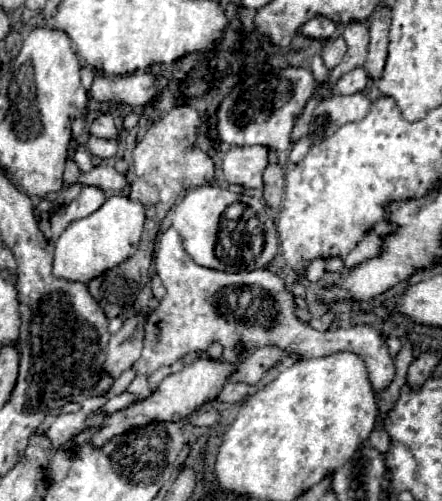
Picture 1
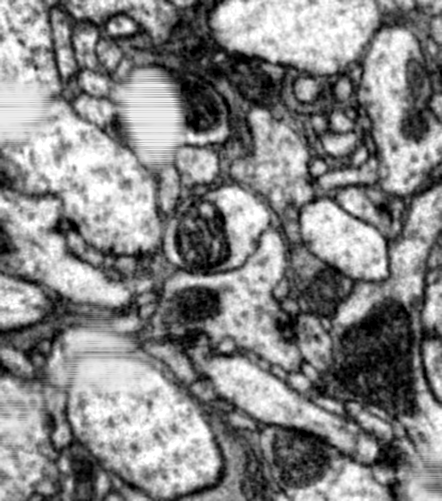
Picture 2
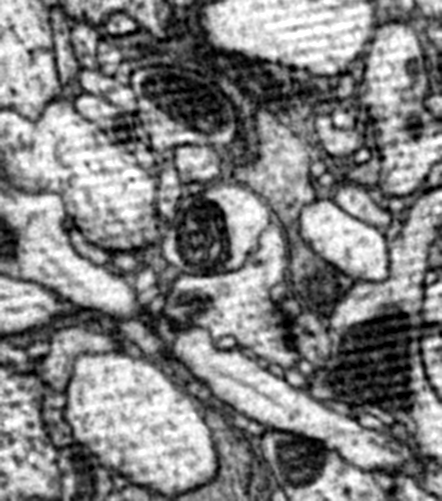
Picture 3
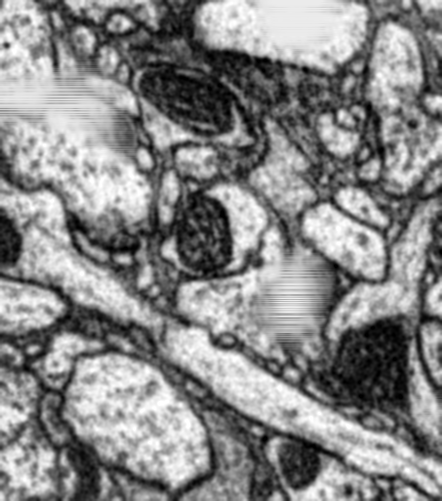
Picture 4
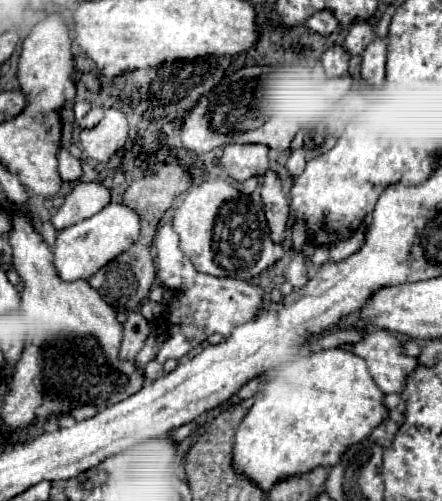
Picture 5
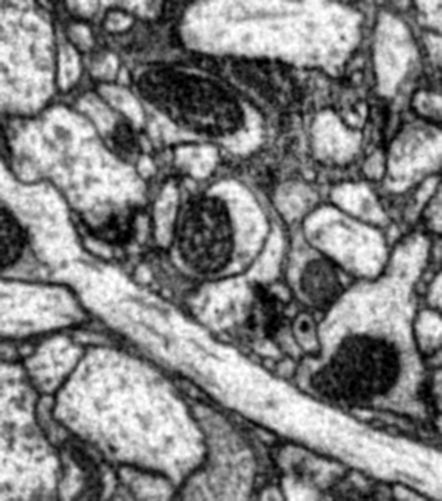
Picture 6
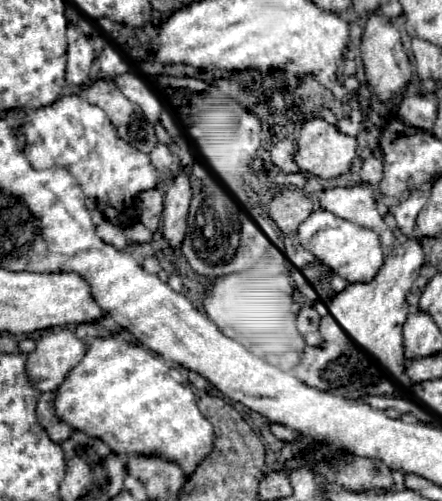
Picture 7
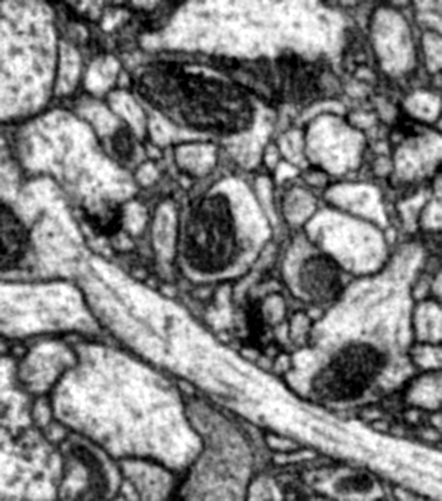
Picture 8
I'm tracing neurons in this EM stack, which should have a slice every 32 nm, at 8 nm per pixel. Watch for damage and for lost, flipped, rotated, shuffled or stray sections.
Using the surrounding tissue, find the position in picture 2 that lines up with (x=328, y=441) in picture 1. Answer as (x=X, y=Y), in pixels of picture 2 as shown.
(x=113, y=441)

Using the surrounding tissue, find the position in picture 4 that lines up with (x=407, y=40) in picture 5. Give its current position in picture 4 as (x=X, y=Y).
(x=34, y=40)

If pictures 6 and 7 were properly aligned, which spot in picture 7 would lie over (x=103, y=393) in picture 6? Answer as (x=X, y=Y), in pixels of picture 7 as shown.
(x=109, y=387)

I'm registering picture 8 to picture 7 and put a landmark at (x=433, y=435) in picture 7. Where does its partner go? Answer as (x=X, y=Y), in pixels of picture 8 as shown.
(x=419, y=448)

